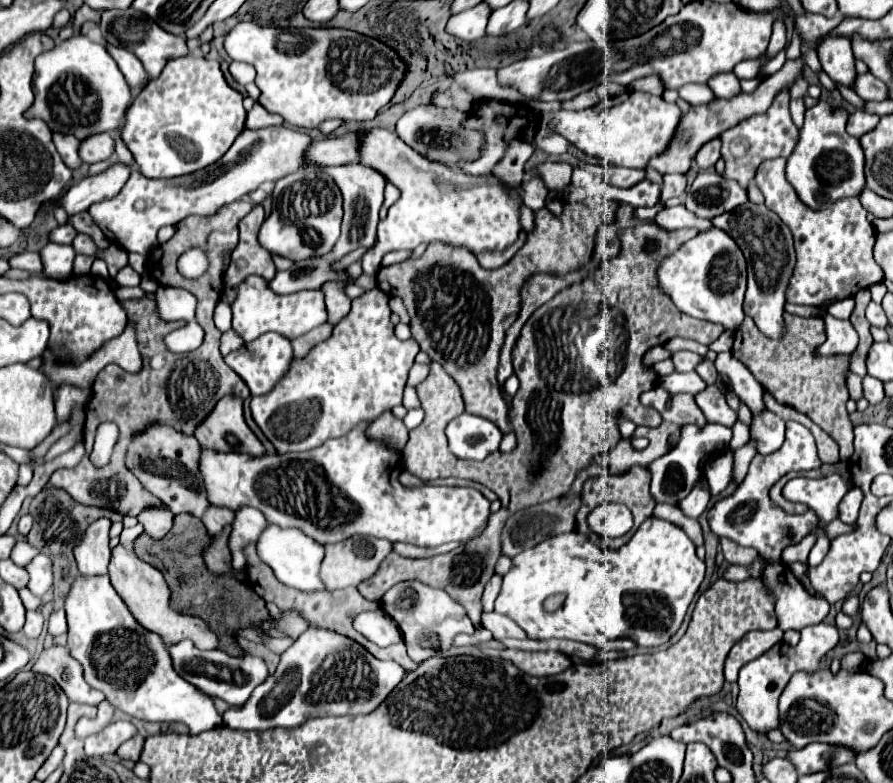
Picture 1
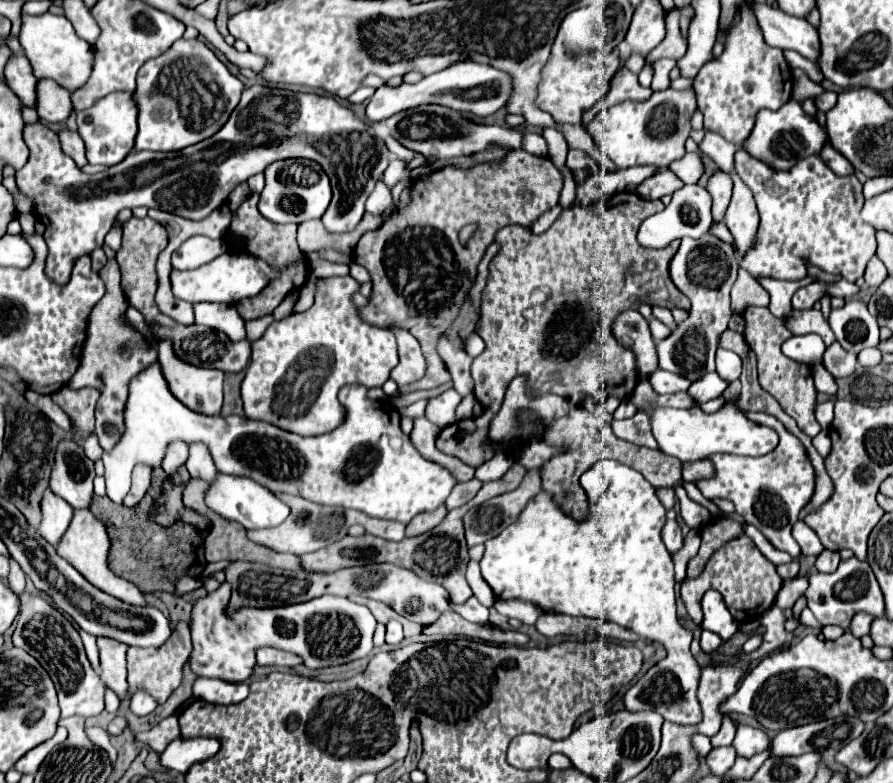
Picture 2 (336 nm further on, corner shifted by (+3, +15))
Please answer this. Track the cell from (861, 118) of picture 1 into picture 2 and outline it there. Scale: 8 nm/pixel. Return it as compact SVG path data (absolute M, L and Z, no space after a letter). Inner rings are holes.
M822 92L820 96L814 98L814 104L818 110L828 112L828 108L832 108L832 104L836 104L836 94L834 92Z

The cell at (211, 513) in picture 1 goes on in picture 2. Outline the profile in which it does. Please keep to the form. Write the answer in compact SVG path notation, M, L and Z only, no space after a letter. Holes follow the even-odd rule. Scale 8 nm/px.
M172 442L172 444L168 444L166 452L168 452L168 454L166 454L164 460L162 460L162 468L164 468L168 474L174 474L176 468L178 468L180 464L184 464L186 458L188 458L188 444L184 444L184 442Z

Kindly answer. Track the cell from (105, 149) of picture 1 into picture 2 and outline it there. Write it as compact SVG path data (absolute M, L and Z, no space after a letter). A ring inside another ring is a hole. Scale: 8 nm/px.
M42 78L36 84L36 112L44 122L58 122L62 124L68 114L72 112L70 92L58 86L54 80Z

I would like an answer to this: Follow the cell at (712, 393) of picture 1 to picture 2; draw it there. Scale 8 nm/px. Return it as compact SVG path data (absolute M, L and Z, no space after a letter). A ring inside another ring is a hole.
M654 370L648 376L648 382L656 394L676 394L688 390L690 380L684 380L684 376L676 376L666 370Z

